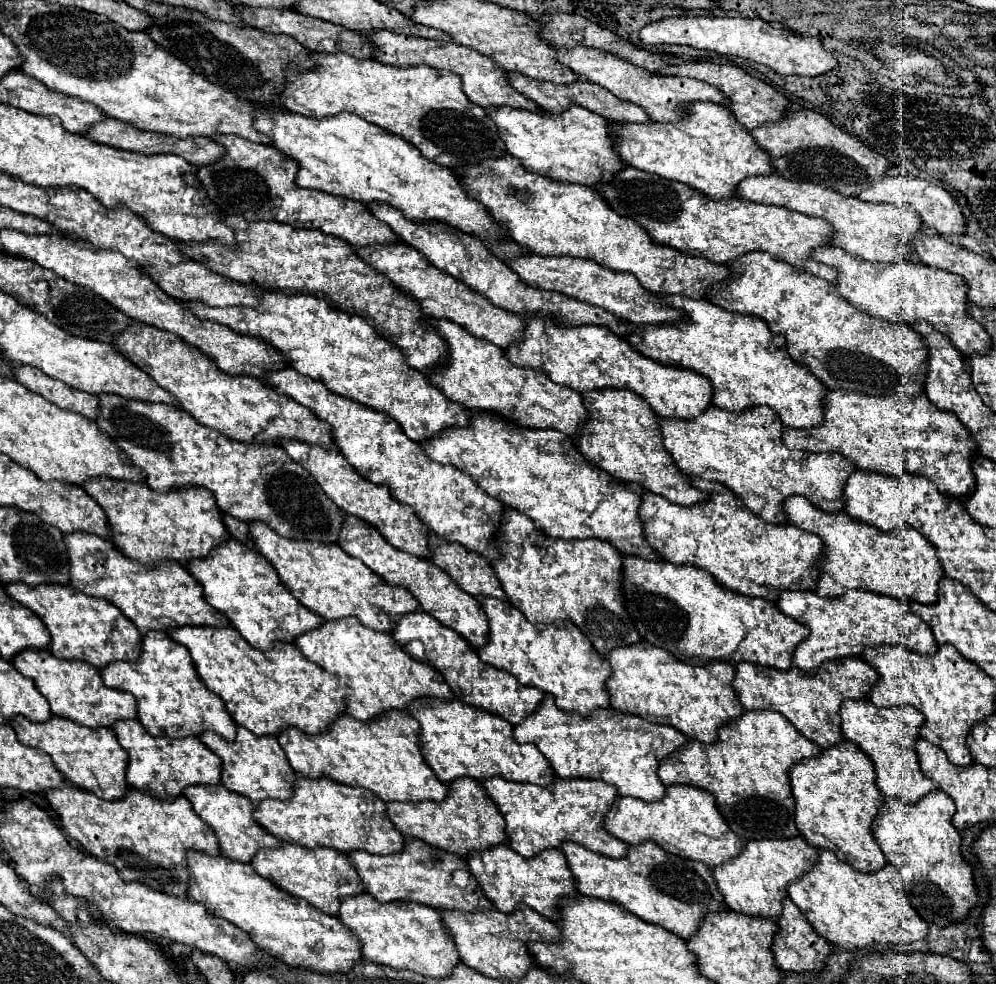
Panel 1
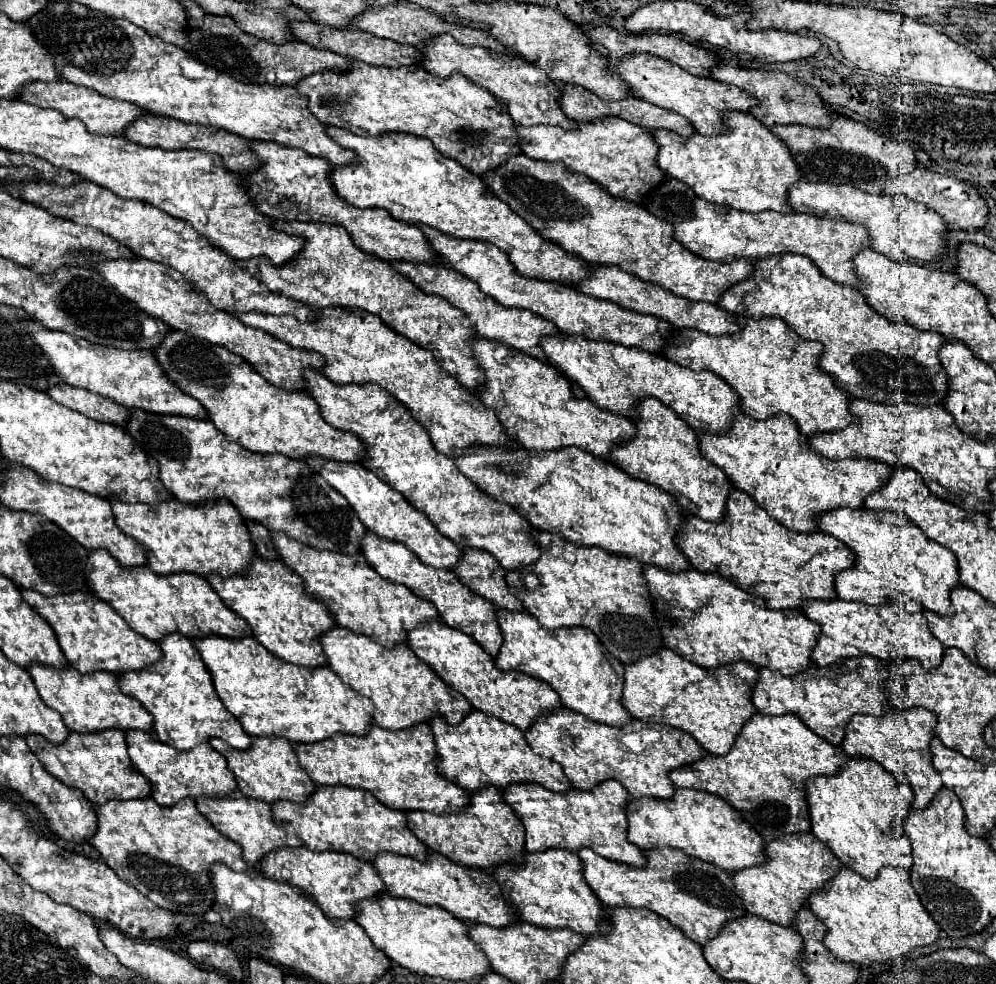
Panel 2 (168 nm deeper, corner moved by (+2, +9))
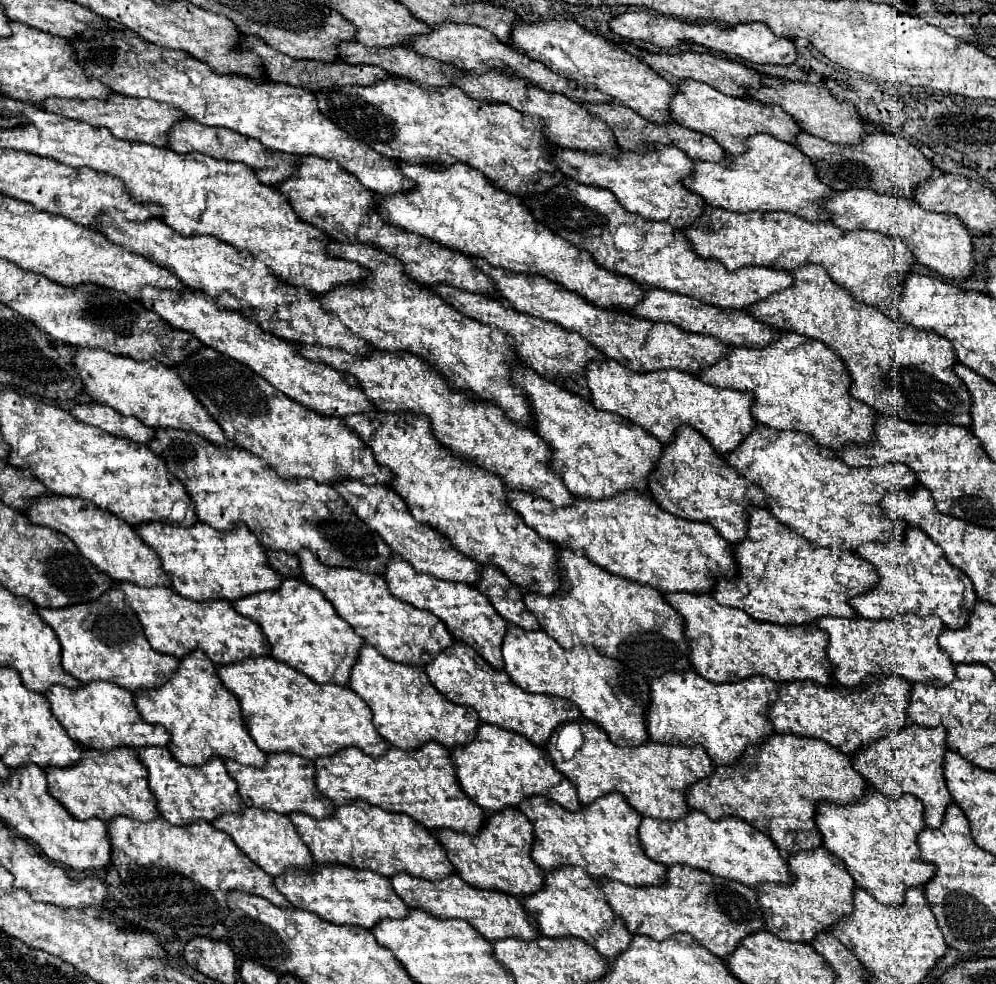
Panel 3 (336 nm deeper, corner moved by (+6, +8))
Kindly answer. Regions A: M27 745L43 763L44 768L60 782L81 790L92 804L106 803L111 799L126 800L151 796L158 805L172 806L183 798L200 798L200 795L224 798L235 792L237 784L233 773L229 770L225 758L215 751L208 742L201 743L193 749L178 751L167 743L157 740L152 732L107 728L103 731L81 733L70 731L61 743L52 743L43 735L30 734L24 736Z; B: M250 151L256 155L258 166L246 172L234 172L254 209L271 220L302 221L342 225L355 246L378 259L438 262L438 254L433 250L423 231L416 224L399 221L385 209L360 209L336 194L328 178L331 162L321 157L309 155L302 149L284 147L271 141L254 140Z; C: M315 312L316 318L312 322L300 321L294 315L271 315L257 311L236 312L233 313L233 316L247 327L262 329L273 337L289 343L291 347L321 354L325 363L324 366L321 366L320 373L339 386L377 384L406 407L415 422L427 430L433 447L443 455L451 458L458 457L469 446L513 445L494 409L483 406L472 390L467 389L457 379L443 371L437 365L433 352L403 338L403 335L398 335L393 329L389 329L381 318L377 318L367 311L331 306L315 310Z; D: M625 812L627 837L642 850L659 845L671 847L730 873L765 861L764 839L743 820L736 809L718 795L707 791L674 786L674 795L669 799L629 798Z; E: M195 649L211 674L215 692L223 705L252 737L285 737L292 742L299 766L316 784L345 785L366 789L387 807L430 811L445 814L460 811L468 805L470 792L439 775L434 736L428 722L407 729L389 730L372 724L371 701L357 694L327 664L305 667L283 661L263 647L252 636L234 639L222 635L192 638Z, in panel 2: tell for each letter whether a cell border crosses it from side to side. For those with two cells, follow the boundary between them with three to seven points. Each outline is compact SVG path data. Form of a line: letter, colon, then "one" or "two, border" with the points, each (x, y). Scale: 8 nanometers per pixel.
A: two, border (126, 731), (124, 738), (130, 763), (146, 778), (149, 783), (150, 795)
B: one
C: one
D: one
E: two, border (371, 723), (365, 734), (336, 732), (317, 742), (295, 742), (293, 744)

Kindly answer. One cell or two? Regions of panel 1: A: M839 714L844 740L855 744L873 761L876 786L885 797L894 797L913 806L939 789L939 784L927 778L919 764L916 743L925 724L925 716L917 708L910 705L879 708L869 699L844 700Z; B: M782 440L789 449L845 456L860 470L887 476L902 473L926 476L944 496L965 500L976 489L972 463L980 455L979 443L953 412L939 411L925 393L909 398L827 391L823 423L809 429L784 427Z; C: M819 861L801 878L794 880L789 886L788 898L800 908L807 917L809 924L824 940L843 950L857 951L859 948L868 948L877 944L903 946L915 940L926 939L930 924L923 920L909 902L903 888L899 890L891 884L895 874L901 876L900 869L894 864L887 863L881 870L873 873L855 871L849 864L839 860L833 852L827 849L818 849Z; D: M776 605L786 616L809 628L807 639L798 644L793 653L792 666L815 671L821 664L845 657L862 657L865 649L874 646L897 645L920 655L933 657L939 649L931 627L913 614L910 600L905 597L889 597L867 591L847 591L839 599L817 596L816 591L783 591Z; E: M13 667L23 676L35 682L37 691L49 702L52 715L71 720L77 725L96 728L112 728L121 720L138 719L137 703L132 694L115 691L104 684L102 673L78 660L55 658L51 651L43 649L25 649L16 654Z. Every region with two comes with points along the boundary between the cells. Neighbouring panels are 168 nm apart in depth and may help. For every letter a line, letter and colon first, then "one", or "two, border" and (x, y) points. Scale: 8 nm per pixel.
A: one
B: one
C: one
D: one
E: one

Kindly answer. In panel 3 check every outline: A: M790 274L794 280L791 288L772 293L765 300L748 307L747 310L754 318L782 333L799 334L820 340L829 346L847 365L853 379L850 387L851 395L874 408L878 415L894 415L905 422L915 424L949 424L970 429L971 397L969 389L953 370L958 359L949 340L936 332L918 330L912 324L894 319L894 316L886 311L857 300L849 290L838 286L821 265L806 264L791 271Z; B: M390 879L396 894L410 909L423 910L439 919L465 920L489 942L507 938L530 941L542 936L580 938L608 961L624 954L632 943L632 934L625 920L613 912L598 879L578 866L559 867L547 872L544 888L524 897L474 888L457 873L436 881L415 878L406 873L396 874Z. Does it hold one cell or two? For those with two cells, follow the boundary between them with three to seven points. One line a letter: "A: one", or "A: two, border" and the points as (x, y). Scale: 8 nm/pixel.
A: one
B: two, border (520, 897), (519, 900), (522, 905), (538, 923), (538, 928), (542, 935)

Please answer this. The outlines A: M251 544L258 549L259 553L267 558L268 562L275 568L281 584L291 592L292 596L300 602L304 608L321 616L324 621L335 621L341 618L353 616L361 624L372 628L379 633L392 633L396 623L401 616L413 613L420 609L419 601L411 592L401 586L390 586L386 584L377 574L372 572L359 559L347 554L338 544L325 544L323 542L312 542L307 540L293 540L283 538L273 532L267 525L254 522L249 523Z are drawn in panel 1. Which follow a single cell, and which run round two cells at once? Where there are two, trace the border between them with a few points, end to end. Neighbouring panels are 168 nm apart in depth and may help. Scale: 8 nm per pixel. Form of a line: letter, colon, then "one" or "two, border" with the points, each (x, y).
A: one

